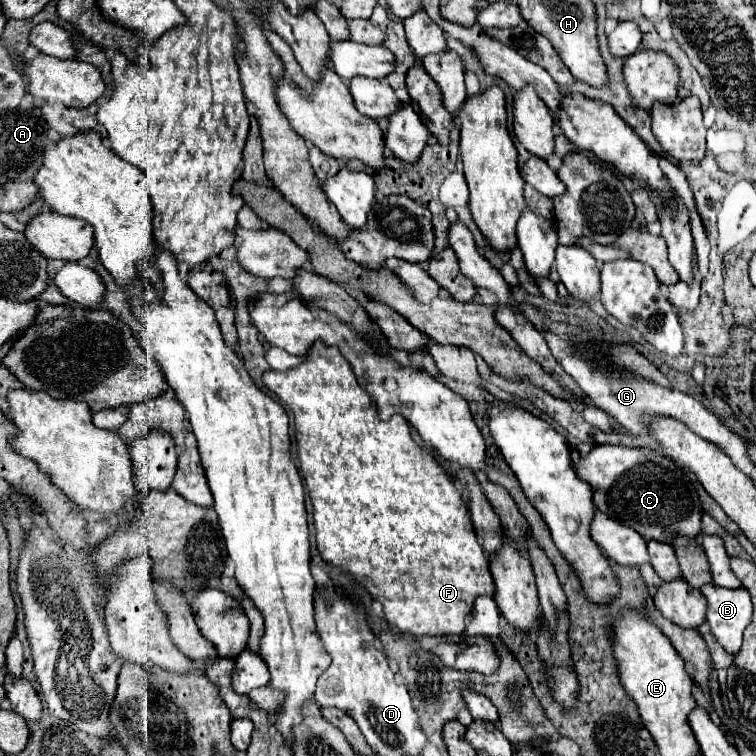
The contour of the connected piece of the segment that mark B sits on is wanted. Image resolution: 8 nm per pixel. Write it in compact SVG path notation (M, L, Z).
M715 584L701 588L707 600L707 622L717 642L731 654L737 654L743 642L743 630L751 620L751 598L745 588L727 590Z

